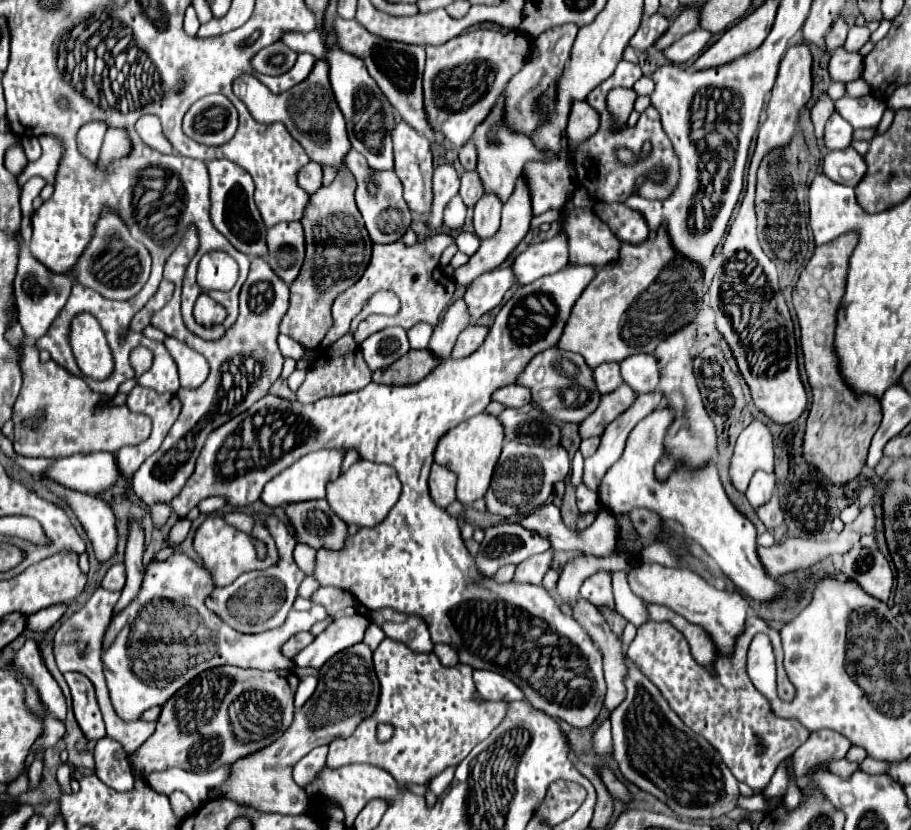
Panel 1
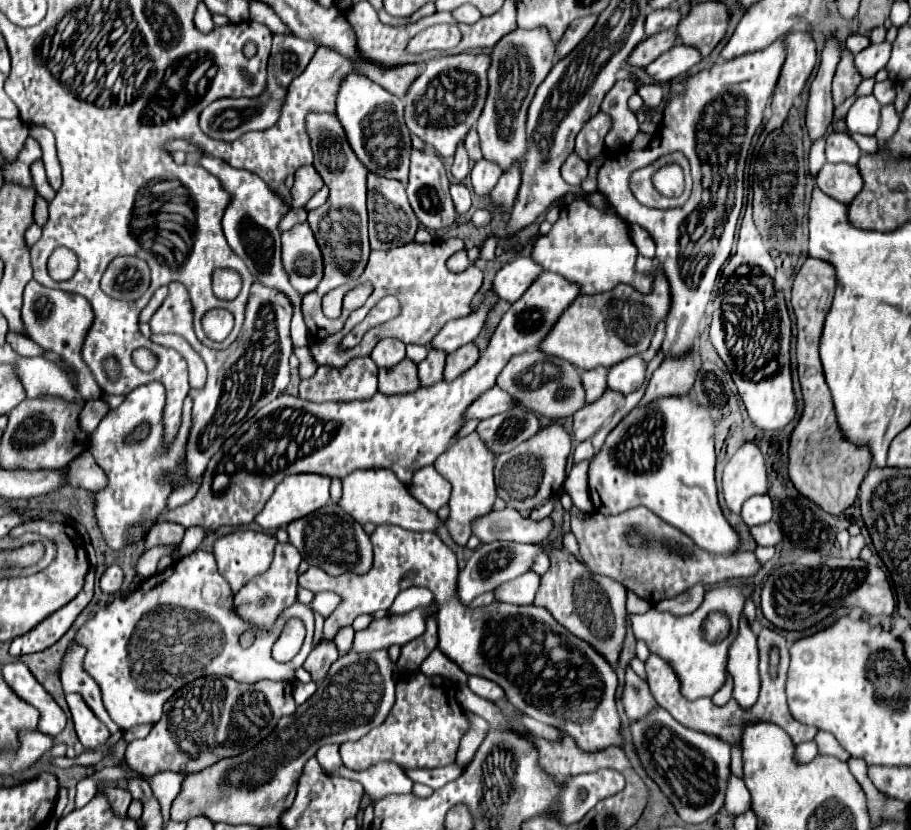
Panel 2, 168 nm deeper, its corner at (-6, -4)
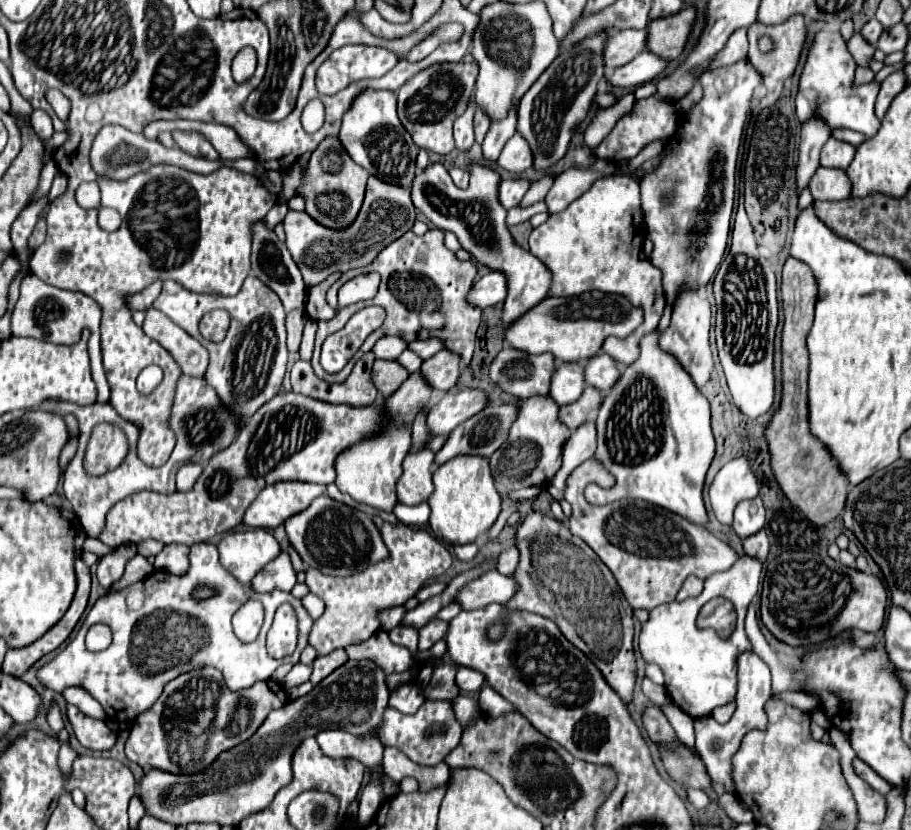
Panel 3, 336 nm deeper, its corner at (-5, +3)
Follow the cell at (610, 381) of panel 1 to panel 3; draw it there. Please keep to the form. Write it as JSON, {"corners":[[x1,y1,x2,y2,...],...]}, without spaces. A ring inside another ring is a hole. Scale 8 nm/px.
{"corners":[[556,363,554,377,550,379,550,397,558,405,572,403,584,389,584,375,580,363]]}

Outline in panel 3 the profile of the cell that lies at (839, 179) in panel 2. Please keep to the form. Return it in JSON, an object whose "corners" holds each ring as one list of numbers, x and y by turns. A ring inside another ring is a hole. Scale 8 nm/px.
{"corners":[[820,167,808,185,814,201,842,201,850,195,850,179,840,169]]}

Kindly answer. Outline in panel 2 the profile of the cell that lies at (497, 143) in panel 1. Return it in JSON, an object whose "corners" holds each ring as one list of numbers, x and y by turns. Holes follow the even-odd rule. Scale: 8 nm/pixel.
{"corners":[[517,28,495,44,491,58,493,62,489,68,489,96,481,120,477,122,477,132,483,158,495,162,503,172,507,172,513,164,523,164,523,158,527,154,527,106,531,104,539,82,543,82,543,78,555,64,555,42,543,28]]}

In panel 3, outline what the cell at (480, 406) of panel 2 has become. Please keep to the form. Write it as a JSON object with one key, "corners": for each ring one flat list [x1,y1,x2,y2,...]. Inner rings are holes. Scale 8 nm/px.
{"corners":[[464,389,458,393,446,393,436,405,428,409,426,425,430,435,448,435,460,423,476,415,486,405,486,393,480,389]]}

